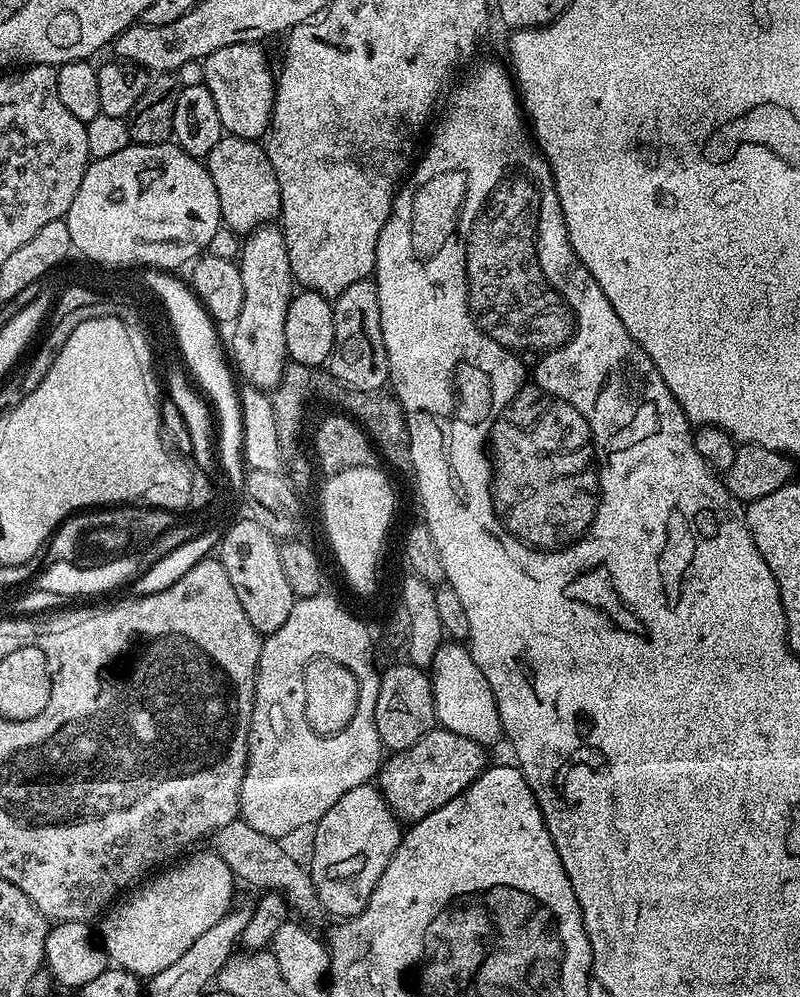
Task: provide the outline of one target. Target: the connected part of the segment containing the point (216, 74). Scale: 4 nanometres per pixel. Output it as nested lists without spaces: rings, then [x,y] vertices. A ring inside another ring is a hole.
[[[259,43],[222,46],[204,57],[204,85],[214,94],[218,118],[225,133],[243,140],[259,141],[272,123],[272,103],[276,97],[274,68],[268,65],[268,56]]]

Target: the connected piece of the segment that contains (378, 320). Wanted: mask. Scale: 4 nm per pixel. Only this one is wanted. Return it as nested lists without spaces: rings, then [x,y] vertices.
[[[369,278],[346,286],[340,296],[335,297],[334,346],[328,358],[327,370],[333,378],[349,389],[378,391],[389,383],[386,342],[382,342],[382,314],[378,310],[378,294],[375,279]]]

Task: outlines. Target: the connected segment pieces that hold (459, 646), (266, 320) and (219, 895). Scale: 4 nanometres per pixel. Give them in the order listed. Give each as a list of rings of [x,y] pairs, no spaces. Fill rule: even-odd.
[[[445,642],[440,645],[438,654],[434,654],[430,679],[439,727],[454,734],[462,734],[462,738],[470,738],[485,746],[502,740],[500,715],[496,699],[490,690],[490,682],[486,682],[486,674],[478,670],[471,651],[463,643]]]
[[[272,222],[257,228],[243,241],[238,263],[242,278],[242,314],[238,314],[231,329],[230,356],[238,372],[240,367],[239,375],[244,375],[251,387],[272,390],[289,362],[286,310],[294,295],[294,277],[283,231]]]
[[[207,851],[200,852],[197,856],[189,855],[184,858],[189,860],[181,859],[157,871],[155,875],[145,879],[139,886],[133,887],[123,899],[107,909],[103,917],[104,925],[98,928],[98,932],[99,935],[100,932],[104,935],[102,947],[115,967],[125,968],[141,978],[151,978],[154,974],[166,970],[166,966],[178,962],[178,958],[182,958],[182,954],[186,954],[186,950],[190,950],[190,946],[194,946],[196,939],[206,934],[206,930],[210,930],[214,922],[222,922],[224,915],[233,911],[232,895],[238,887],[237,881],[226,866],[226,862],[222,862],[222,858],[218,858],[215,851]]]

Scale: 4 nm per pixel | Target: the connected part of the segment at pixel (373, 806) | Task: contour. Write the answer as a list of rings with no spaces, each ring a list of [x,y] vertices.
[[[369,782],[346,790],[346,794],[316,821],[314,831],[310,871],[321,909],[339,918],[357,916],[370,902],[370,894],[374,894],[382,870],[390,866],[390,858],[394,858],[398,850],[401,821],[388,807],[384,793],[375,783]]]

